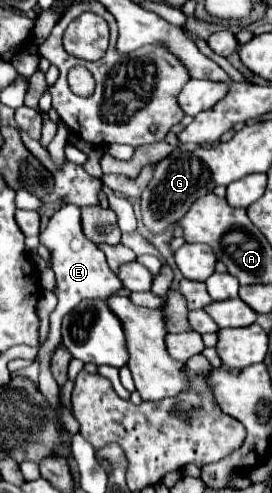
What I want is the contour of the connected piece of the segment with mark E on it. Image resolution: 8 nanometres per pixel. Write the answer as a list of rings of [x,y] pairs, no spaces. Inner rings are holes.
[[[65,205],[63,209],[59,209],[51,219],[47,229],[41,233],[41,245],[47,247],[49,255],[51,255],[51,269],[55,273],[55,295],[57,295],[57,307],[51,313],[51,331],[49,331],[49,339],[47,343],[39,349],[39,357],[41,357],[41,375],[39,375],[39,389],[41,393],[47,397],[47,401],[51,403],[51,407],[57,407],[57,383],[51,377],[49,371],[49,361],[51,361],[51,351],[59,347],[61,343],[61,321],[63,317],[77,307],[83,299],[107,299],[113,293],[117,293],[123,285],[119,281],[119,277],[109,269],[107,261],[105,261],[105,253],[91,241],[85,239],[83,231],[81,231],[81,213],[75,205]]]

